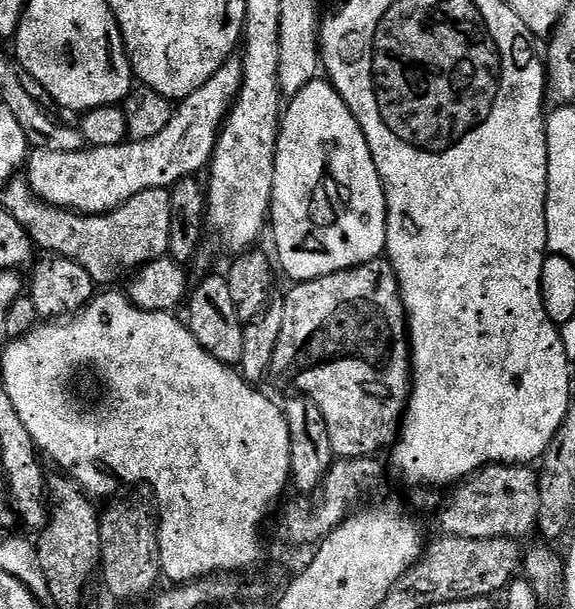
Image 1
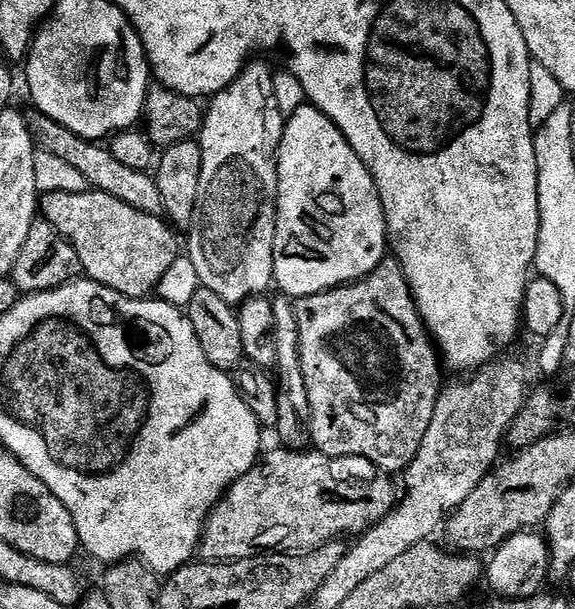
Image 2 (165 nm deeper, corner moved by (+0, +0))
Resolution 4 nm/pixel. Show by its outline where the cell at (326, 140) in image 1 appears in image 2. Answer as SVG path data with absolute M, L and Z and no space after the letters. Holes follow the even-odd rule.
M306 102L284 121L280 153L276 156L278 198L274 238L275 287L289 298L313 296L370 275L386 258L389 247L384 207L368 168L354 154L346 138L329 116Z

